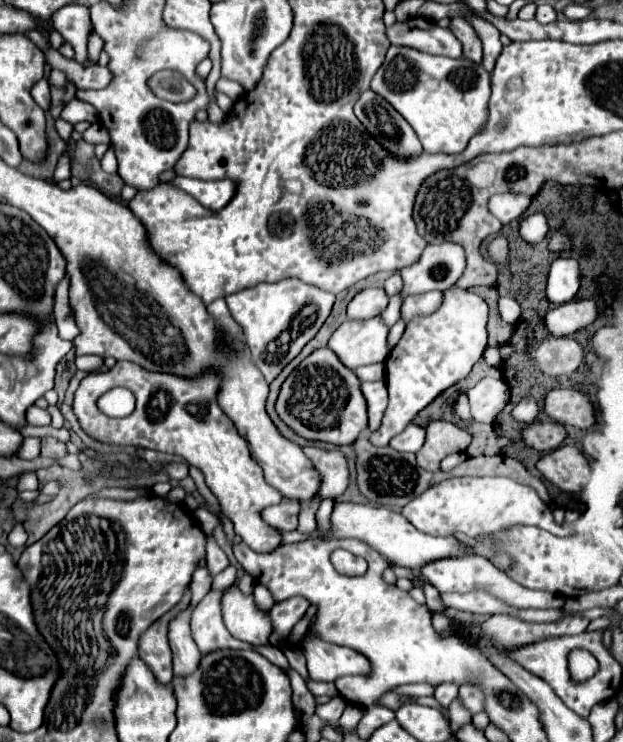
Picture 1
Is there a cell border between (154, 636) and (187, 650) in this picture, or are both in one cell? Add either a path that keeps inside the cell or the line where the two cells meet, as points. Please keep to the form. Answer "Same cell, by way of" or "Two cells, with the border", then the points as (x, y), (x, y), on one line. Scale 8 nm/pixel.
Two cells, with the border (173, 676), (172, 649), (167, 639), (167, 629), (169, 628), (171, 617), (174, 617), (175, 613), (179, 612), (179, 609), (188, 606)

